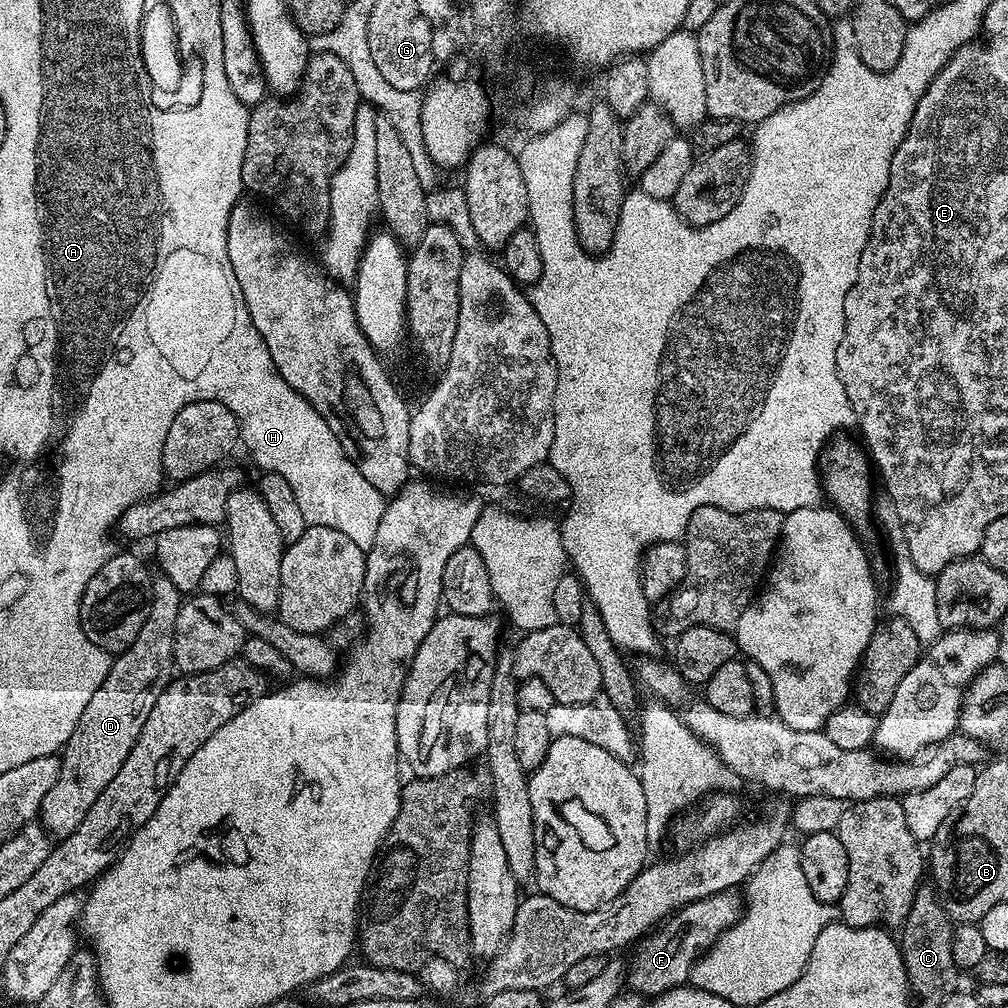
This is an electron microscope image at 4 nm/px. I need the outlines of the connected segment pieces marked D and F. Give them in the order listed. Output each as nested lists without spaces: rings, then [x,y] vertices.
[[[162,574],[153,575],[146,622],[142,622],[138,638],[113,659],[102,686],[94,690],[86,710],[82,710],[82,718],[78,718],[78,726],[74,726],[74,734],[62,749],[58,780],[46,793],[46,798],[42,798],[38,813],[45,833],[56,835],[56,838],[70,835],[82,818],[86,818],[98,794],[110,786],[110,778],[118,774],[130,750],[134,750],[134,742],[138,734],[142,734],[142,726],[146,726],[146,718],[150,718],[158,694],[162,694],[164,687],[174,679],[175,622],[181,605],[182,593],[178,586]]]
[[[733,890],[710,894],[710,898],[702,898],[684,908],[676,909],[655,931],[635,945],[632,965],[629,963],[626,968],[627,987],[643,998],[660,996],[675,988],[685,987],[696,961],[711,948],[720,935],[740,921],[745,903],[745,897]]]

